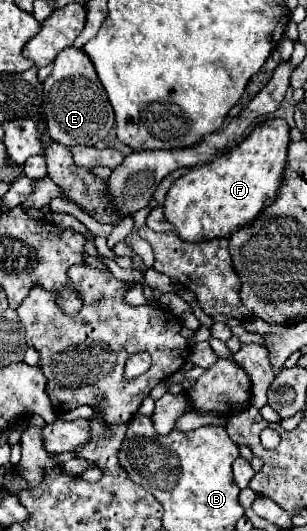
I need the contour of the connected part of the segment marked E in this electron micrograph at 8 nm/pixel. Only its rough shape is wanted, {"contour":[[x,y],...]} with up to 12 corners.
{"contour":[[65,48],[43,82],[49,136],[95,146],[113,108],[81,48]]}

